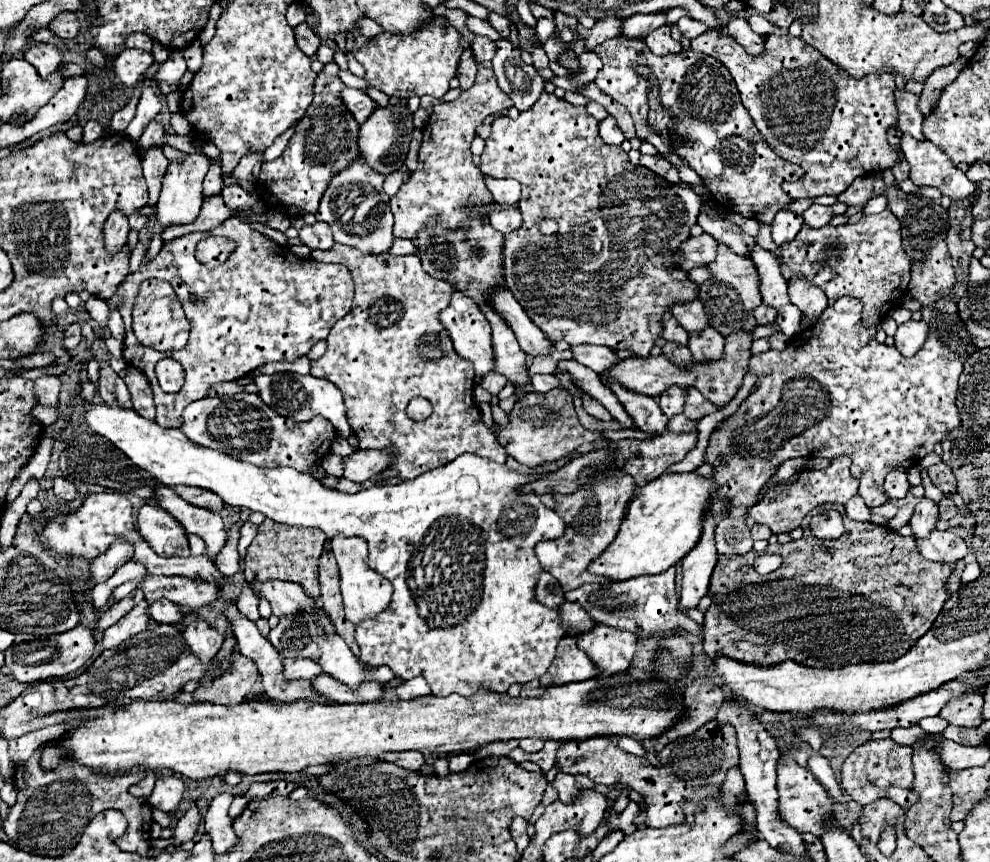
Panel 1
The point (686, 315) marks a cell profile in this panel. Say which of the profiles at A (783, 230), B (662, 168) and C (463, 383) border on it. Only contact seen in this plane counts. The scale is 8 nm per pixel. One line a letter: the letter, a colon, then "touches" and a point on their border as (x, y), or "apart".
A: apart
B: apart
C: apart

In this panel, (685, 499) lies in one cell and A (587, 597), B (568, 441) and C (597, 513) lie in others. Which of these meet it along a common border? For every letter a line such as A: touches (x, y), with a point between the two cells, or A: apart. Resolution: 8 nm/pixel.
A: touches (642, 575)
B: apart
C: touches (610, 543)

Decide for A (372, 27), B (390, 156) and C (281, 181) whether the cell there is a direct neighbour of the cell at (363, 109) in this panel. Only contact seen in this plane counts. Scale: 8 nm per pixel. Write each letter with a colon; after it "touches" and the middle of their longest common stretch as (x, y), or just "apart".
A: apart
B: touches (369, 116)
C: touches (347, 106)

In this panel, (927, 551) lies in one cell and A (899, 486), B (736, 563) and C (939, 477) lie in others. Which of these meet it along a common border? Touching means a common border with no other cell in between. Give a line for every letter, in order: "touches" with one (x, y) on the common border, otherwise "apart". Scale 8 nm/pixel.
A: apart
B: touches (930, 559)
C: apart

